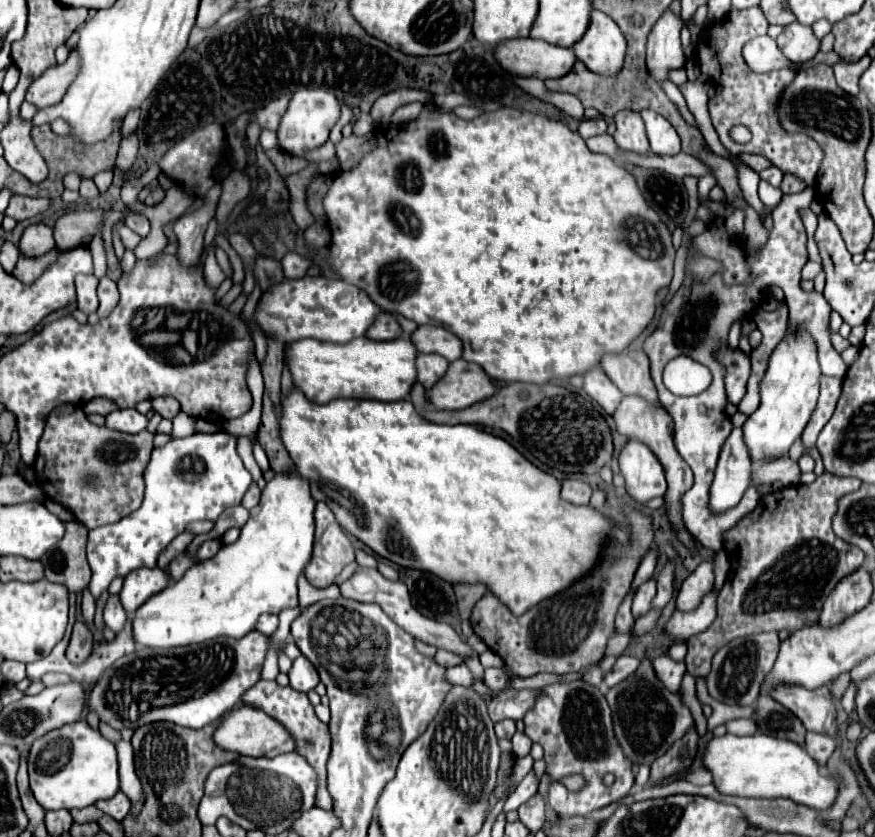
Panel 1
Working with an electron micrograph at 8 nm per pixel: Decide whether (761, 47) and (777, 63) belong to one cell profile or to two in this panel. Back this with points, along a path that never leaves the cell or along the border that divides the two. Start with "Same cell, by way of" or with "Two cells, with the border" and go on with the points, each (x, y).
Same cell, by way of (767, 57)

